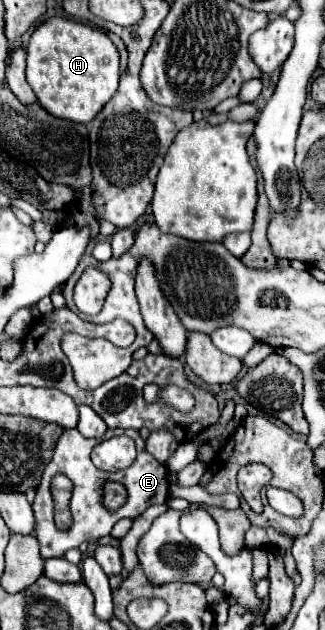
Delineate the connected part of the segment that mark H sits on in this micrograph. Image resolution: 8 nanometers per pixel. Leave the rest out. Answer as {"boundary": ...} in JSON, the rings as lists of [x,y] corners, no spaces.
{"boundary":[[[53,17],[39,25],[27,45],[27,83],[45,111],[57,119],[87,125],[119,85],[119,51],[99,29],[73,19]]]}

